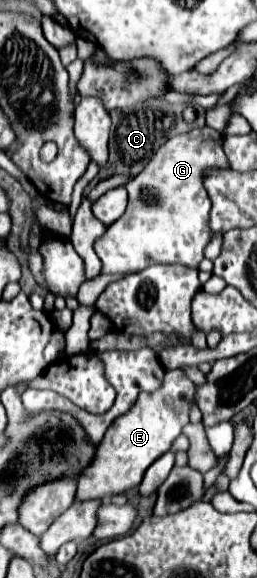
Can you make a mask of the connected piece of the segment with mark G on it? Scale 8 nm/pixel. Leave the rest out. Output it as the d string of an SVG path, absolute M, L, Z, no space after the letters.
M201 127L171 137L155 153L153 161L125 185L129 191L127 211L95 241L95 251L103 263L101 273L137 273L157 263L199 267L205 257L203 251L213 237L209 229L211 199L203 187L203 171L228 168L231 166L219 131Z

